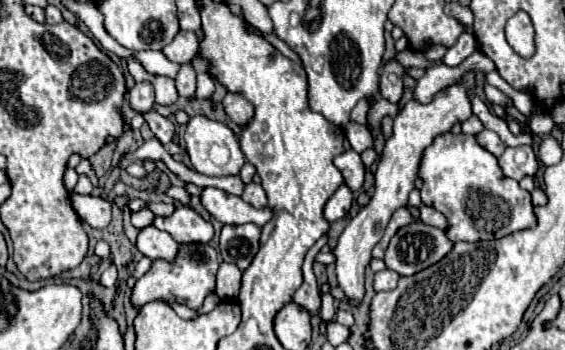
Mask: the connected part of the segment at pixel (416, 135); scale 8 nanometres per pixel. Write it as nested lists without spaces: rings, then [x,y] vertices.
[[[473,72],[465,74],[465,84],[453,84],[445,90],[441,90],[431,104],[423,106],[413,100],[409,100],[399,116],[393,122],[393,134],[385,142],[385,150],[379,158],[377,172],[375,172],[375,192],[367,206],[361,208],[361,212],[347,224],[343,234],[339,236],[335,258],[337,258],[337,282],[339,288],[353,300],[363,298],[363,280],[365,280],[365,266],[371,262],[371,248],[381,240],[383,230],[391,218],[391,214],[407,204],[409,192],[415,188],[417,168],[421,160],[421,152],[433,142],[437,134],[449,132],[455,122],[463,122],[471,116],[471,104],[465,94],[467,88],[473,86]]]

